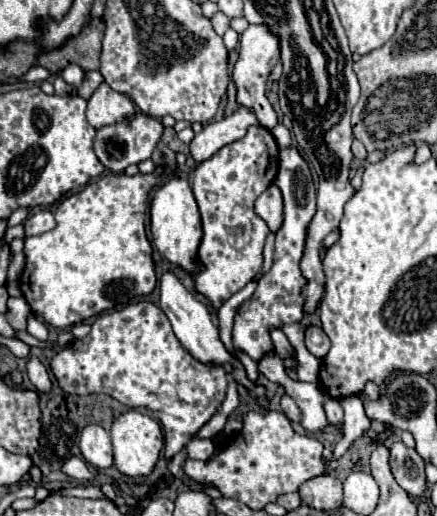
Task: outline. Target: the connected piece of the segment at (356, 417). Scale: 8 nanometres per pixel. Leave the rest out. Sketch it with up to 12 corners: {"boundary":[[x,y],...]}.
{"boundary":[[357,396],[339,398],[345,410],[345,436],[337,442],[325,474],[339,466],[351,442],[369,428],[363,404]]}

